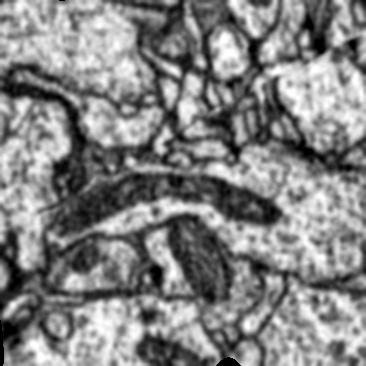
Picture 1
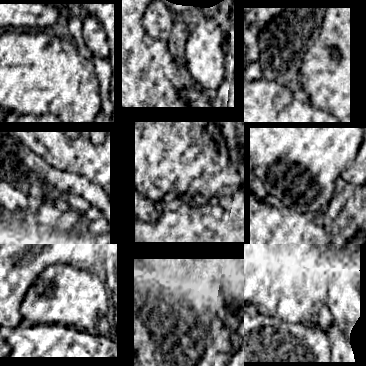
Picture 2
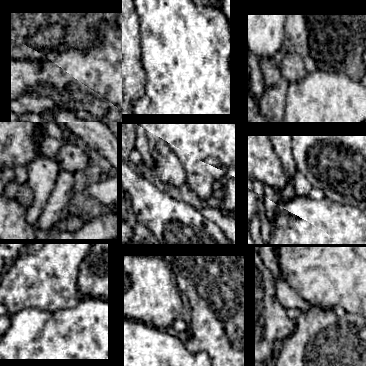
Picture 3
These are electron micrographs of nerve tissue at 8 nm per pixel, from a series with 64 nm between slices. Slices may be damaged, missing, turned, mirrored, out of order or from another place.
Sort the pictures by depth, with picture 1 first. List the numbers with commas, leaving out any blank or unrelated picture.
1, 2, 3

